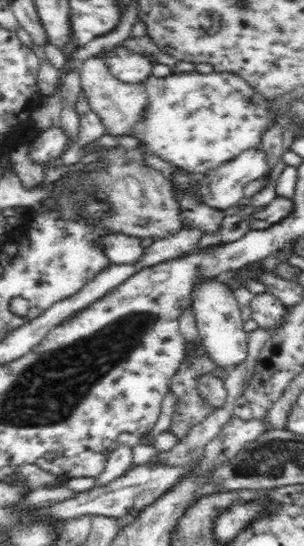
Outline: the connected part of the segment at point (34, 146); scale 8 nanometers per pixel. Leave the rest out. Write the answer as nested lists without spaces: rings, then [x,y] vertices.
[[[60,127],[40,130],[40,134],[36,135],[28,146],[28,157],[36,164],[48,163],[67,152],[68,140],[70,138]]]

